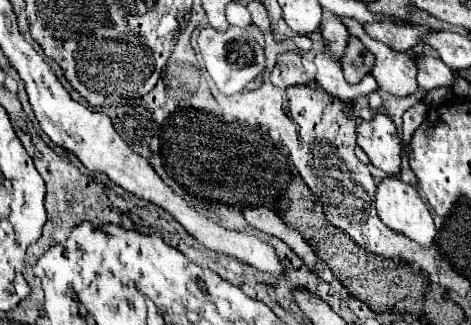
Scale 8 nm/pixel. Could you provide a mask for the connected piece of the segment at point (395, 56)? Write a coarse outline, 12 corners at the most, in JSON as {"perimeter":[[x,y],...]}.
{"perimeter":[[337,18],[377,56],[371,74],[385,92],[417,92],[415,58],[371,38],[361,22]]}

